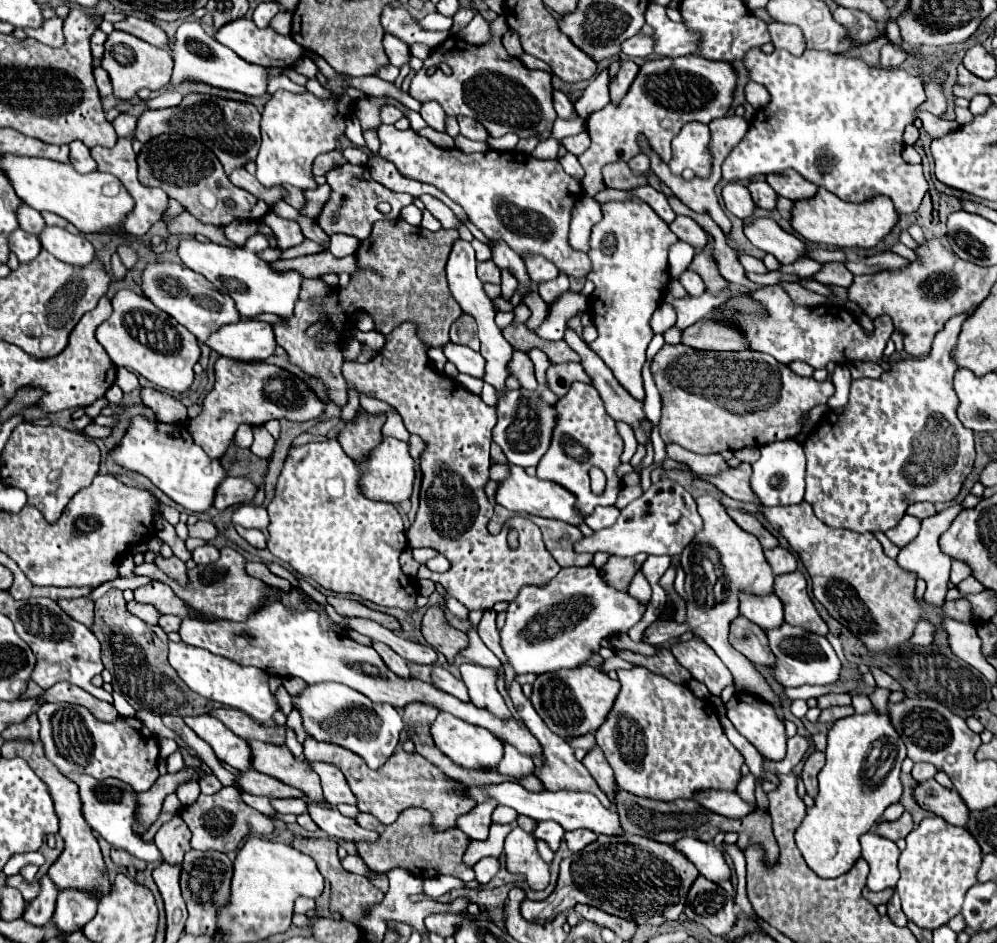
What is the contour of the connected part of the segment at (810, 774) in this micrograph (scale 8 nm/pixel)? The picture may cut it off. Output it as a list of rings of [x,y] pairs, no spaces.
[[[813,751],[805,765],[803,765],[803,783],[805,783],[805,789],[807,789],[807,795],[815,797],[817,795],[817,773],[821,771],[821,767],[825,765],[825,755],[821,751]]]

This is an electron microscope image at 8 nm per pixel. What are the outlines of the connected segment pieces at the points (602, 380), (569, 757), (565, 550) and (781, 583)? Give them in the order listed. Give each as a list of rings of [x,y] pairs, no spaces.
[[[567,329],[565,341],[569,343],[569,347],[573,347],[575,353],[581,355],[581,365],[583,365],[585,373],[591,377],[593,387],[597,387],[609,415],[615,421],[623,421],[623,423],[631,425],[637,441],[641,445],[647,445],[649,437],[643,427],[643,421],[647,419],[645,411],[643,411],[643,403],[629,397],[629,393],[625,393],[625,389],[621,389],[621,385],[617,385],[617,379],[613,379],[613,375],[609,373],[609,367],[589,349],[587,343],[581,341],[581,337],[575,331]]]
[[[513,681],[513,683],[509,685],[509,695],[511,695],[511,701],[513,701],[513,707],[515,707],[517,715],[521,717],[521,721],[525,723],[525,727],[537,737],[537,741],[539,741],[541,747],[543,747],[543,757],[545,757],[543,767],[535,767],[535,771],[533,771],[533,775],[543,783],[543,787],[549,789],[549,791],[557,791],[557,789],[589,791],[589,793],[593,793],[593,795],[595,795],[595,797],[597,797],[607,809],[611,809],[613,805],[609,805],[609,799],[605,797],[605,793],[601,793],[601,789],[597,789],[597,783],[593,781],[593,777],[589,777],[589,771],[585,769],[585,765],[583,765],[581,761],[575,759],[571,745],[569,745],[567,741],[561,741],[561,737],[557,737],[553,731],[549,731],[549,727],[541,721],[541,717],[539,717],[537,711],[533,709],[531,701],[523,695],[521,685],[519,685],[517,681]]]
[[[527,515],[527,517],[539,525],[547,551],[555,557],[555,561],[561,567],[571,567],[571,565],[583,567],[583,565],[591,563],[593,555],[573,553],[573,543],[583,537],[575,525],[569,525],[569,523],[557,521],[557,519],[543,519],[543,517],[535,517],[535,515]]]
[[[801,571],[777,575],[773,583],[775,595],[785,605],[785,621],[803,629],[809,629],[813,633],[827,635],[827,625],[819,617],[809,593],[807,593],[807,581]]]

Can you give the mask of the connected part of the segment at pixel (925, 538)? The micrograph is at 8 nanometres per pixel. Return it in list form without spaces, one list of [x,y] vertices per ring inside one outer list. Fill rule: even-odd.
[[[953,505],[925,521],[921,521],[921,531],[917,535],[915,541],[911,541],[909,545],[905,545],[897,557],[897,563],[905,569],[905,571],[913,571],[917,573],[921,579],[925,579],[927,583],[927,591],[925,591],[925,601],[935,605],[935,607],[941,607],[945,603],[945,595],[949,591],[949,569],[951,569],[951,563],[949,563],[949,557],[945,557],[937,545],[939,537],[949,529],[951,521],[957,517],[957,513],[961,511],[961,505]]]

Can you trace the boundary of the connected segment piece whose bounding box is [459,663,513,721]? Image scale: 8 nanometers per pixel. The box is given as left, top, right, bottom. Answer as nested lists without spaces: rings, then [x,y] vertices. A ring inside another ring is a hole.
[[[463,663],[461,667],[461,677],[469,689],[471,701],[489,713],[493,713],[501,721],[509,721],[513,713],[507,709],[503,697],[497,691],[497,675],[501,669],[489,669],[473,663]]]

